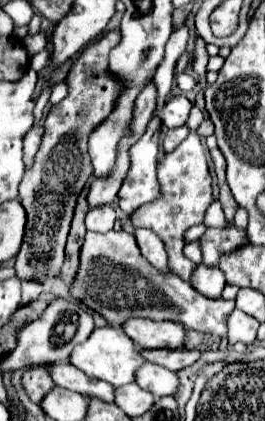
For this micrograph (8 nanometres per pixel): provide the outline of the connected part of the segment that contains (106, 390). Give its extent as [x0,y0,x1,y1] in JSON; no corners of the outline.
[49,363,115,403]

